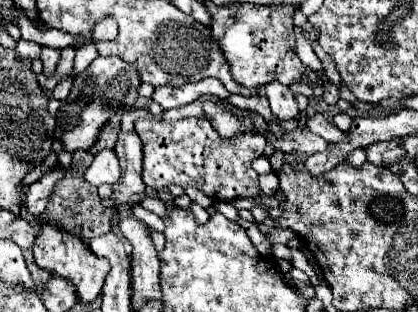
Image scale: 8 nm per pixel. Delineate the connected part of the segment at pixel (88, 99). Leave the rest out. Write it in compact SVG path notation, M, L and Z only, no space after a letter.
M98 56L84 72L74 78L72 90L66 100L62 100L56 114L54 138L60 140L62 150L90 150L100 136L102 126L124 106L132 106L138 98L138 72L128 62L122 62L118 56L102 58Z

